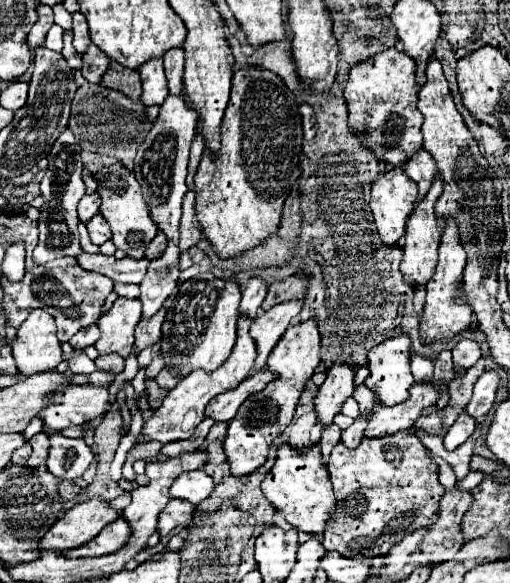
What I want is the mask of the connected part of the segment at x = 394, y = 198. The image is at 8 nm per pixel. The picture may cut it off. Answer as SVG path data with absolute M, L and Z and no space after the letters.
M401 170L379 176L371 188L371 212L385 246L397 246L417 202L417 184Z

